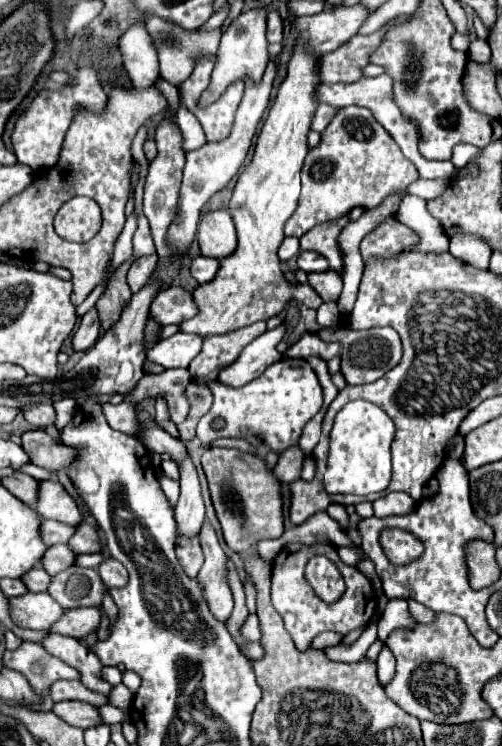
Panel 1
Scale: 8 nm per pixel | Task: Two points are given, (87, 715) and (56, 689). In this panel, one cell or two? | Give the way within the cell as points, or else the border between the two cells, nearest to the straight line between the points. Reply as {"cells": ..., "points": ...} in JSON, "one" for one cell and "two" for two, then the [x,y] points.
{"cells":"two","points":[[54,703],[62,702],[65,700],[78,700],[81,702],[91,703],[93,706],[99,707]]}

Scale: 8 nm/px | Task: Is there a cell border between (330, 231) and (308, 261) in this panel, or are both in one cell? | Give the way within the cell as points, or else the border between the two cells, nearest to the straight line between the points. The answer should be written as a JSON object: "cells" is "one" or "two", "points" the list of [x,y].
{"cells":"two","points":[[300,251],[315,251],[319,254],[322,254],[329,261],[330,269]]}

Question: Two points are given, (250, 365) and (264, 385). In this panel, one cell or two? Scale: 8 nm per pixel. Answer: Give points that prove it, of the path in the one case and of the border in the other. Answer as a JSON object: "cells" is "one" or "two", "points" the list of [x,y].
{"cells":"two","points":[[216,377],[223,384],[233,388],[245,386],[245,384],[258,378],[271,364],[282,360],[285,356]]}

